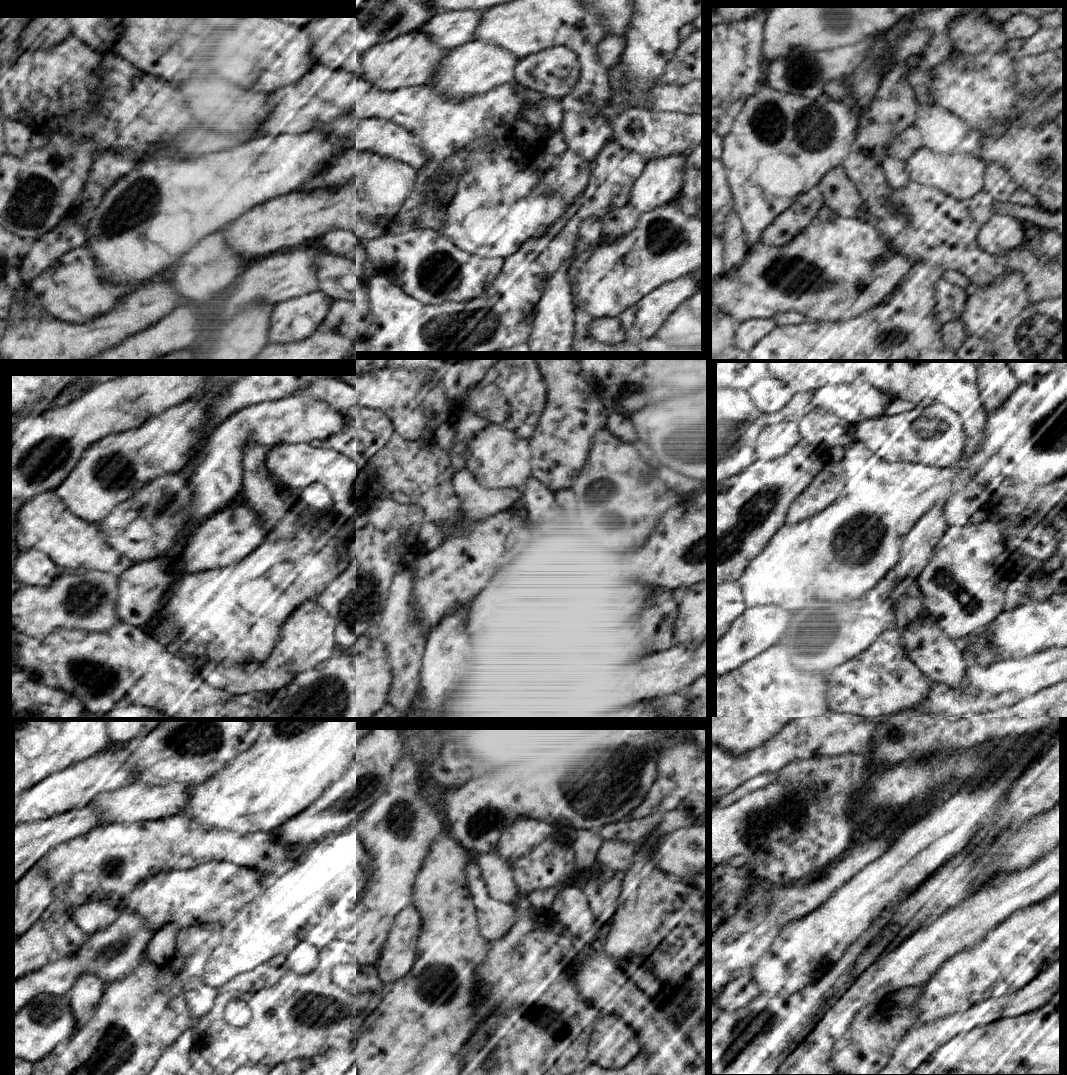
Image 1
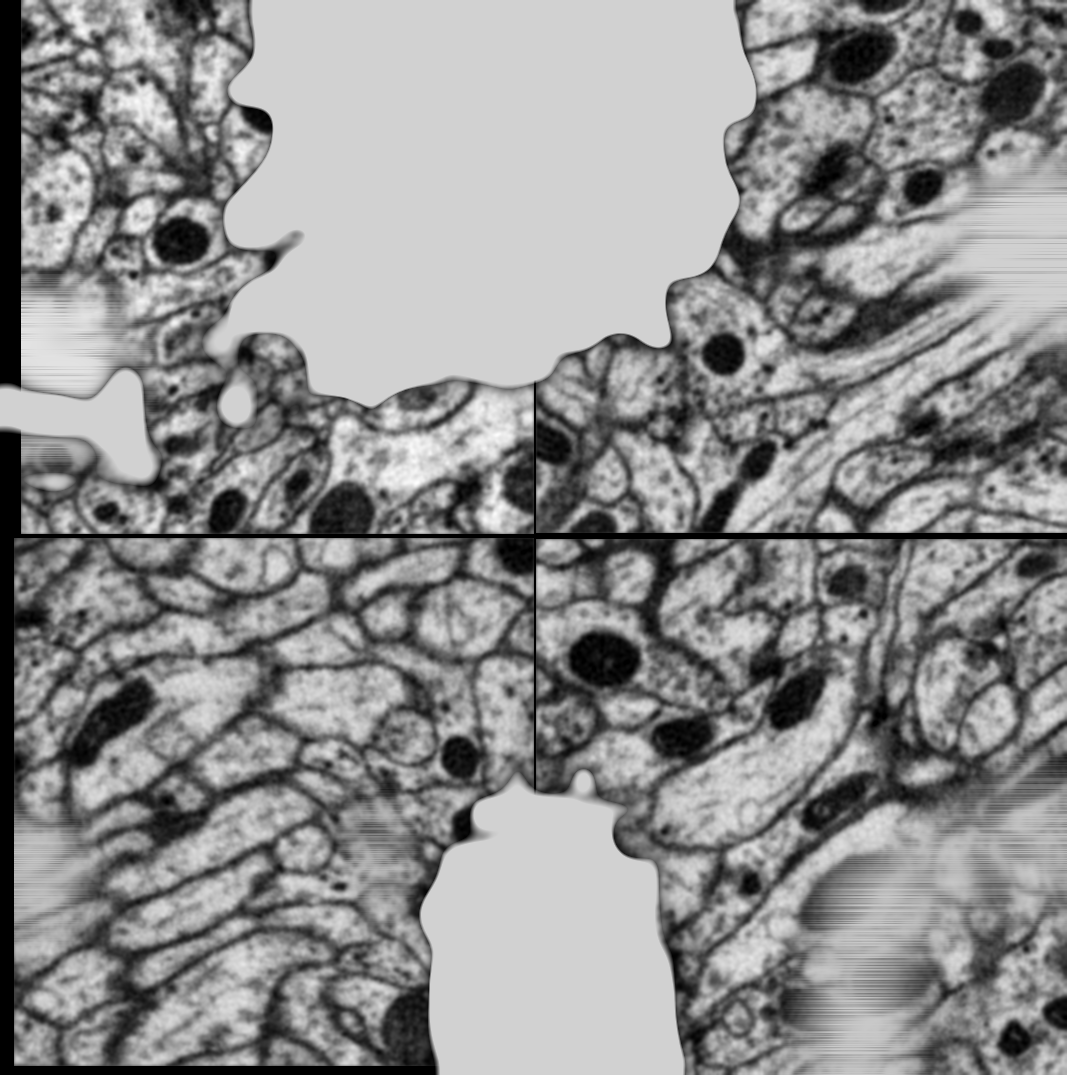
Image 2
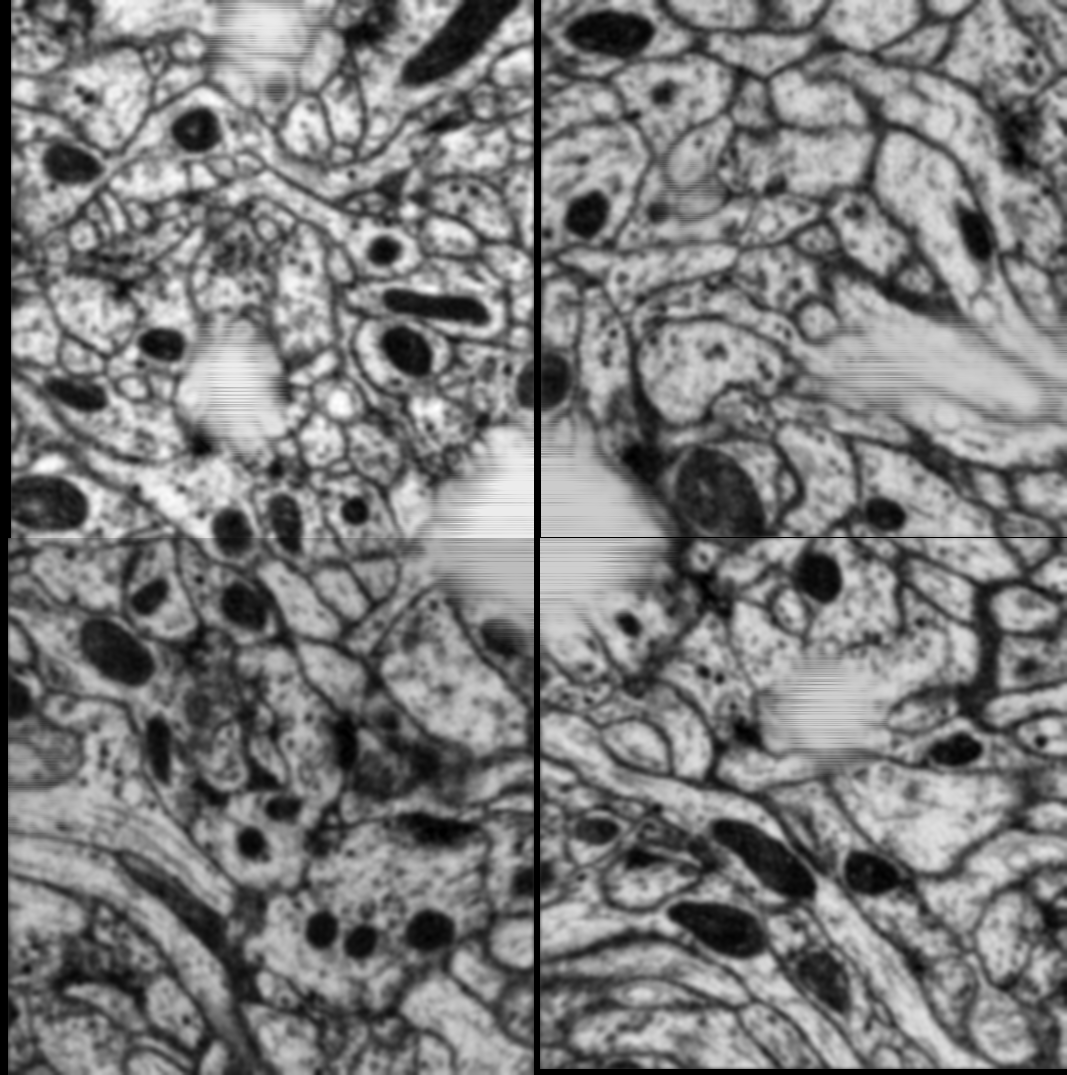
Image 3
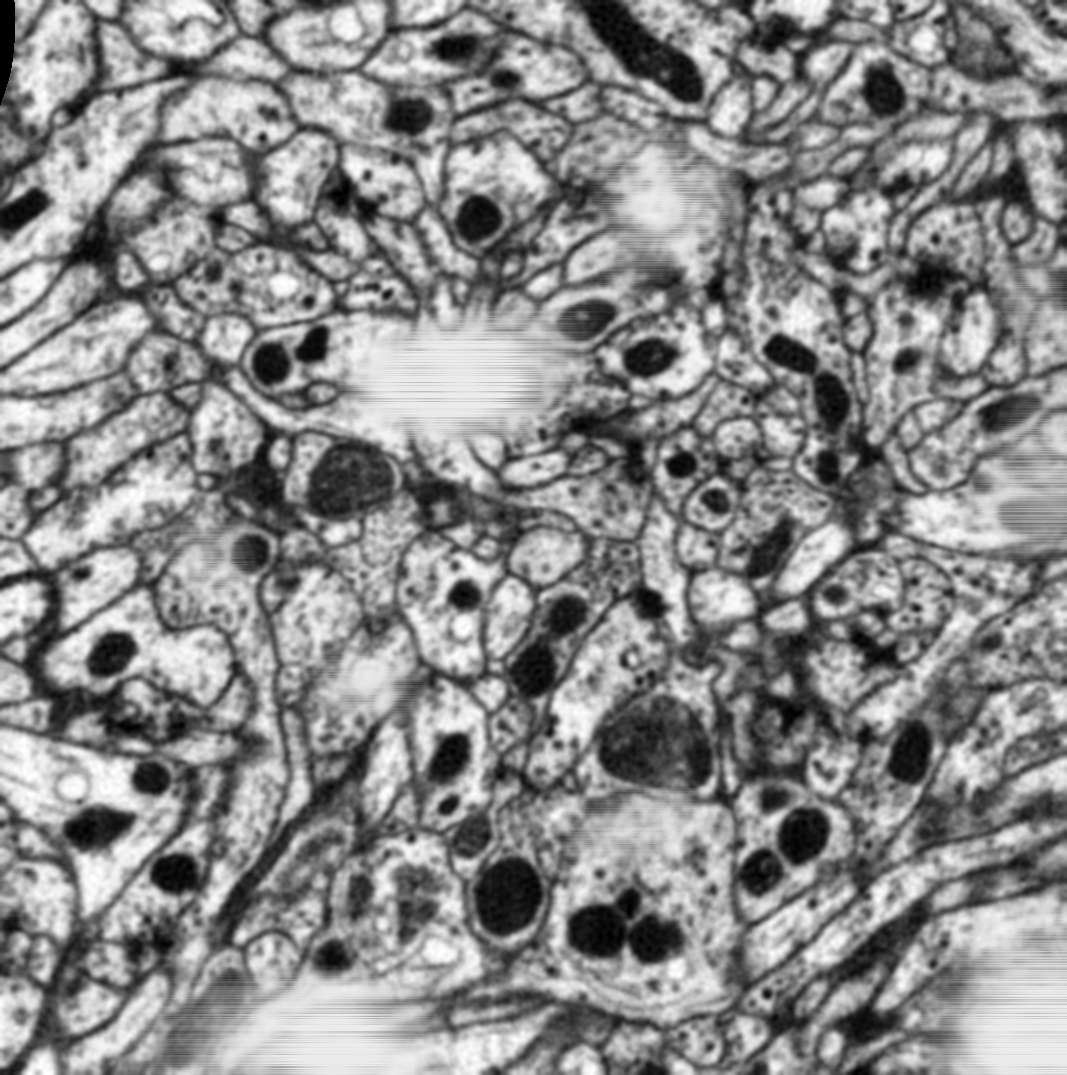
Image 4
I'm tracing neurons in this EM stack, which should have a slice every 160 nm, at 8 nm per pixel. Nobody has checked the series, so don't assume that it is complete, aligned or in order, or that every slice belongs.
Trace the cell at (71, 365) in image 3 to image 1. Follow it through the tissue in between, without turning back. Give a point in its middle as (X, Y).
(995, 381)

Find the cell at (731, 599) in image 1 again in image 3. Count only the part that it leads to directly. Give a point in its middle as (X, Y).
(377, 575)

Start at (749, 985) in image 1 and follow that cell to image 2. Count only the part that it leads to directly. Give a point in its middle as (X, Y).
(752, 422)

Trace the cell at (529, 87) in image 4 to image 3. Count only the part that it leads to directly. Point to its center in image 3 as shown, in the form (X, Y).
(525, 65)

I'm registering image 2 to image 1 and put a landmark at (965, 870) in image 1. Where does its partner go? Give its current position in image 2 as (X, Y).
(974, 320)

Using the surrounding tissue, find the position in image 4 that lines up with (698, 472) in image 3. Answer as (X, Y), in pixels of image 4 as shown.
(364, 457)

